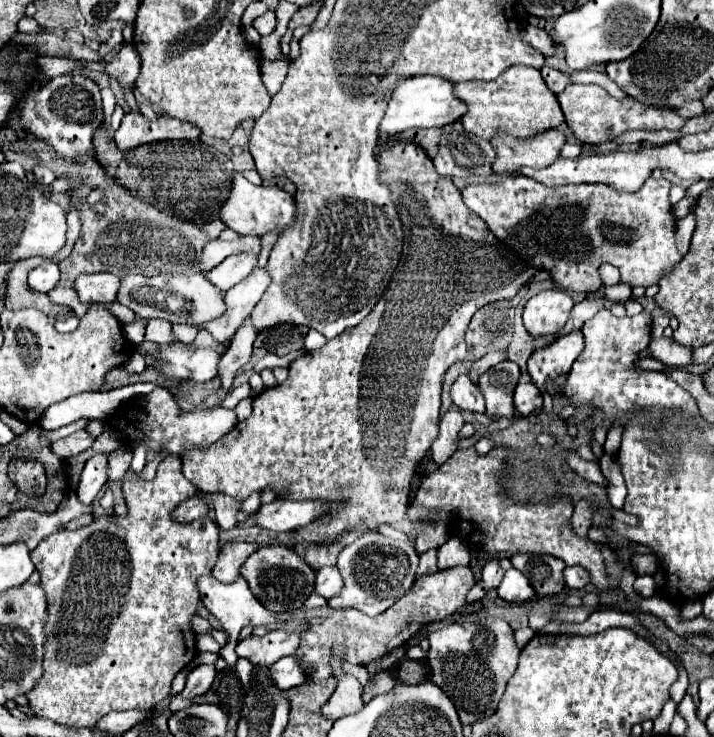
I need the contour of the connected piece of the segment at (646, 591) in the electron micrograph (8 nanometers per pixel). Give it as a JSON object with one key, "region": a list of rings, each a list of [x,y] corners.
{"region":[[[651,575],[637,576],[633,587],[636,592],[644,597],[652,597],[656,591],[654,589],[656,587],[654,577]]]}

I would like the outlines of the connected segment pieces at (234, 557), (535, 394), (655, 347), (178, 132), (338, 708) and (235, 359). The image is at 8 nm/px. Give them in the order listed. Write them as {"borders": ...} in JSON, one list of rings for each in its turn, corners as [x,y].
{"borders":[[[[249,543],[247,547],[223,547],[219,553],[219,559],[213,567],[213,577],[221,583],[233,583],[239,577],[239,567],[245,563],[245,559],[261,547],[259,543]]],[[[519,383],[515,387],[513,405],[515,405],[517,413],[521,413],[523,417],[529,417],[535,409],[541,409],[541,405],[543,405],[541,391],[533,383]]],[[[661,337],[651,339],[649,349],[655,359],[671,365],[671,367],[687,367],[693,365],[693,347],[679,345],[673,341],[673,337]]],[[[125,113],[121,127],[115,131],[113,141],[121,151],[135,149],[145,143],[153,141],[167,141],[167,139],[197,139],[199,127],[187,121],[179,121],[173,117],[159,117],[157,121],[149,121],[141,113]]],[[[335,647],[333,649],[333,675],[339,677],[339,685],[335,689],[335,693],[329,697],[329,701],[321,707],[321,713],[331,719],[331,721],[337,721],[341,717],[347,717],[347,715],[355,715],[361,707],[363,707],[363,701],[361,701],[361,685],[359,681],[353,677],[353,675],[347,675],[341,671],[341,665],[343,665],[343,647]]],[[[245,319],[245,323],[239,327],[235,333],[229,351],[221,357],[219,361],[219,373],[217,379],[221,381],[223,389],[231,389],[235,373],[249,361],[251,351],[253,351],[253,341],[257,337],[255,327],[251,325],[251,319]]]]}

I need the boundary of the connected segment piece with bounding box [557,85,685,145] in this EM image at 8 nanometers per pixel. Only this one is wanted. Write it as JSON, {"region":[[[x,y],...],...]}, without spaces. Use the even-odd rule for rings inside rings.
{"region":[[[569,85],[563,93],[557,95],[561,109],[565,113],[565,121],[573,135],[587,145],[601,145],[607,141],[613,141],[625,131],[633,129],[645,129],[645,131],[659,131],[659,129],[681,129],[685,119],[679,117],[671,109],[655,109],[655,107],[645,107],[643,103],[625,97],[625,99],[615,99],[607,95],[599,85]]]}

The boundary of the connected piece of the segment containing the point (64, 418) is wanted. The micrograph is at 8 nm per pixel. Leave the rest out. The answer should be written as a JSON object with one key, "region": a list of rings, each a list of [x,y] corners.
{"region":[[[137,383],[116,388],[113,391],[105,391],[105,393],[101,391],[99,393],[77,393],[77,395],[67,397],[61,403],[49,405],[39,419],[39,425],[43,429],[53,431],[77,419],[105,419],[127,399],[135,395],[147,395],[157,386],[157,383]]]}

